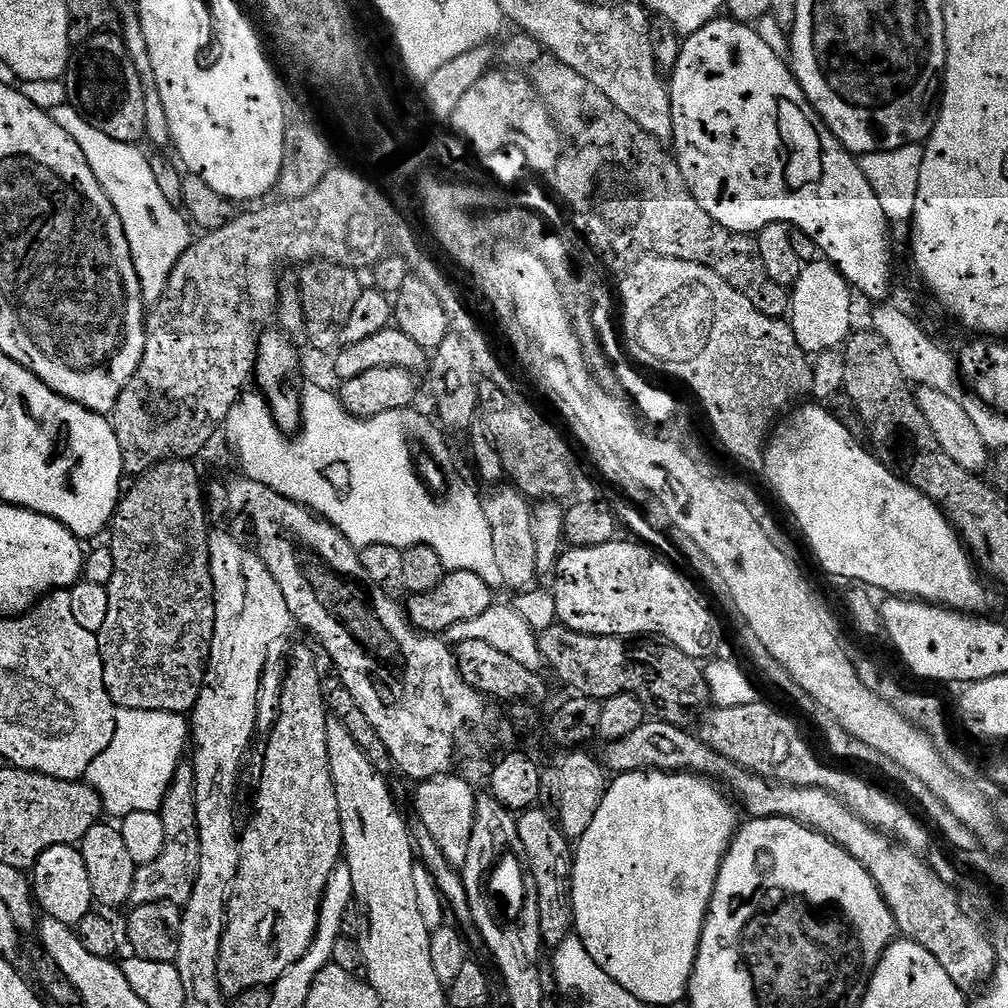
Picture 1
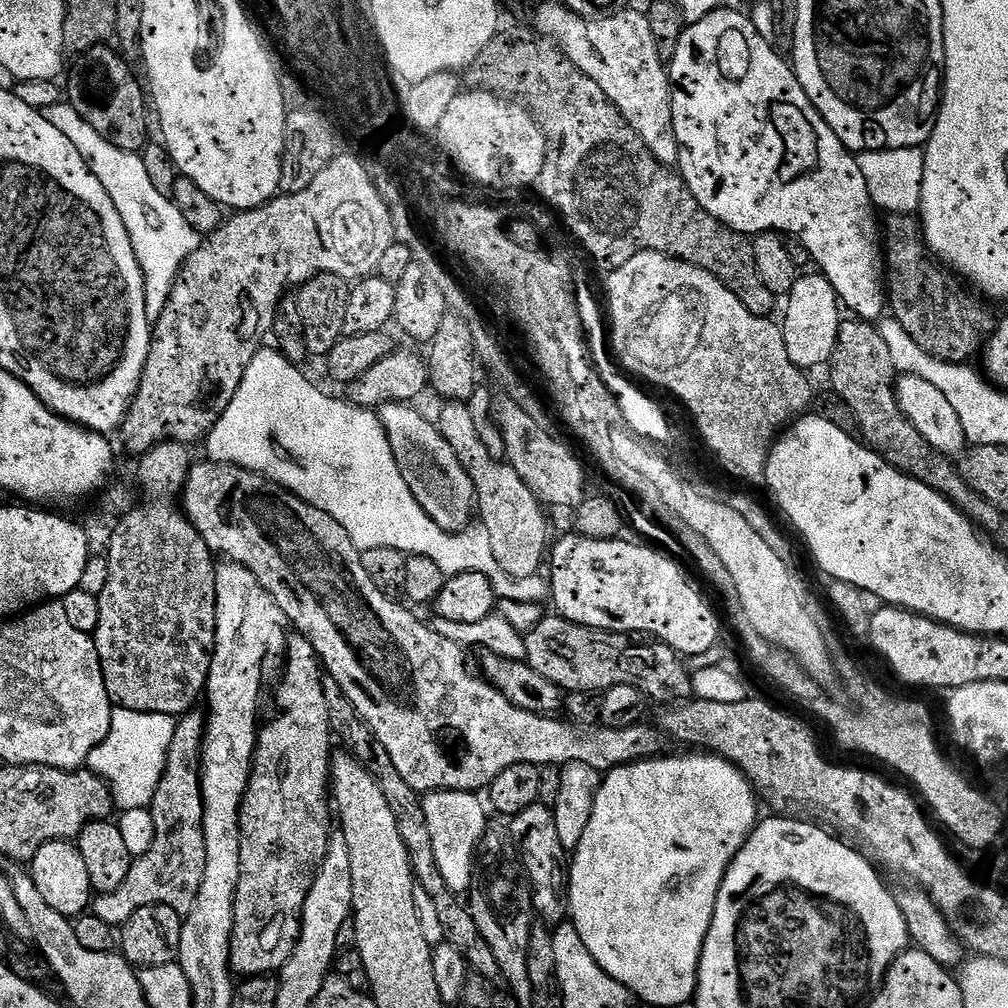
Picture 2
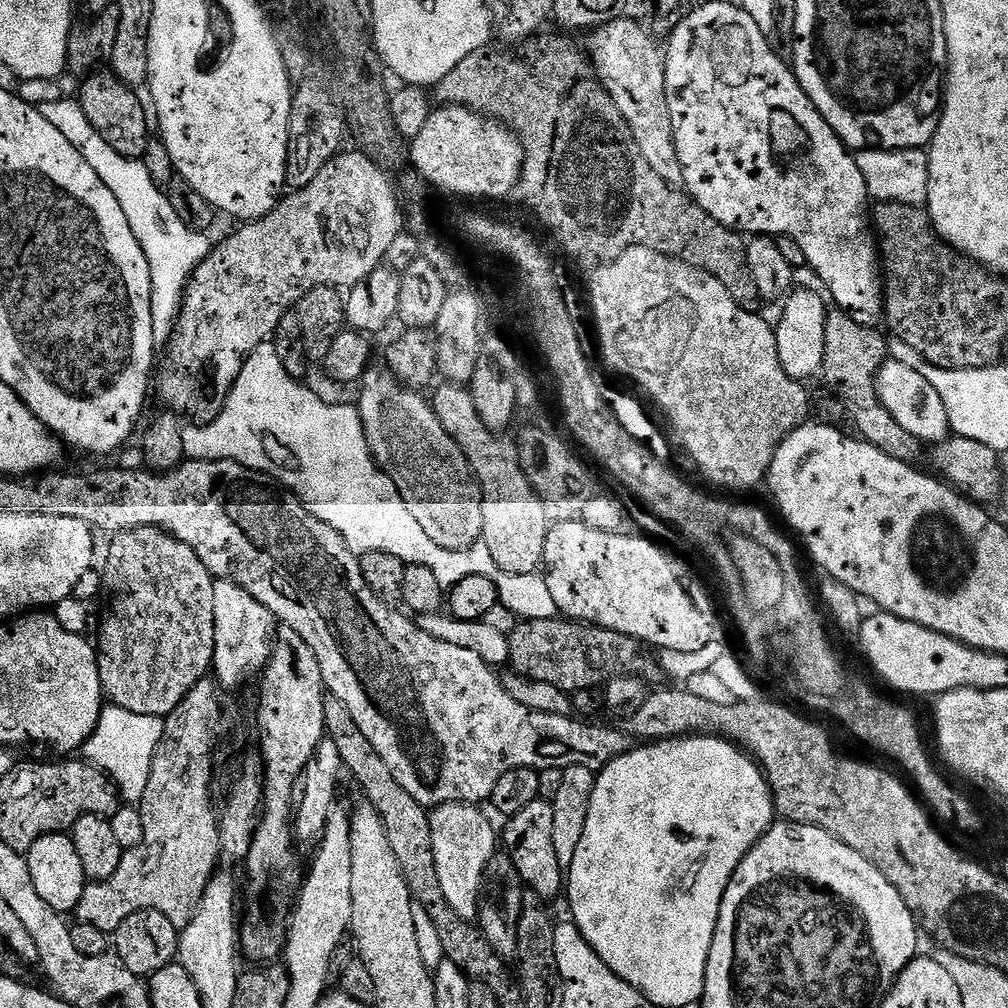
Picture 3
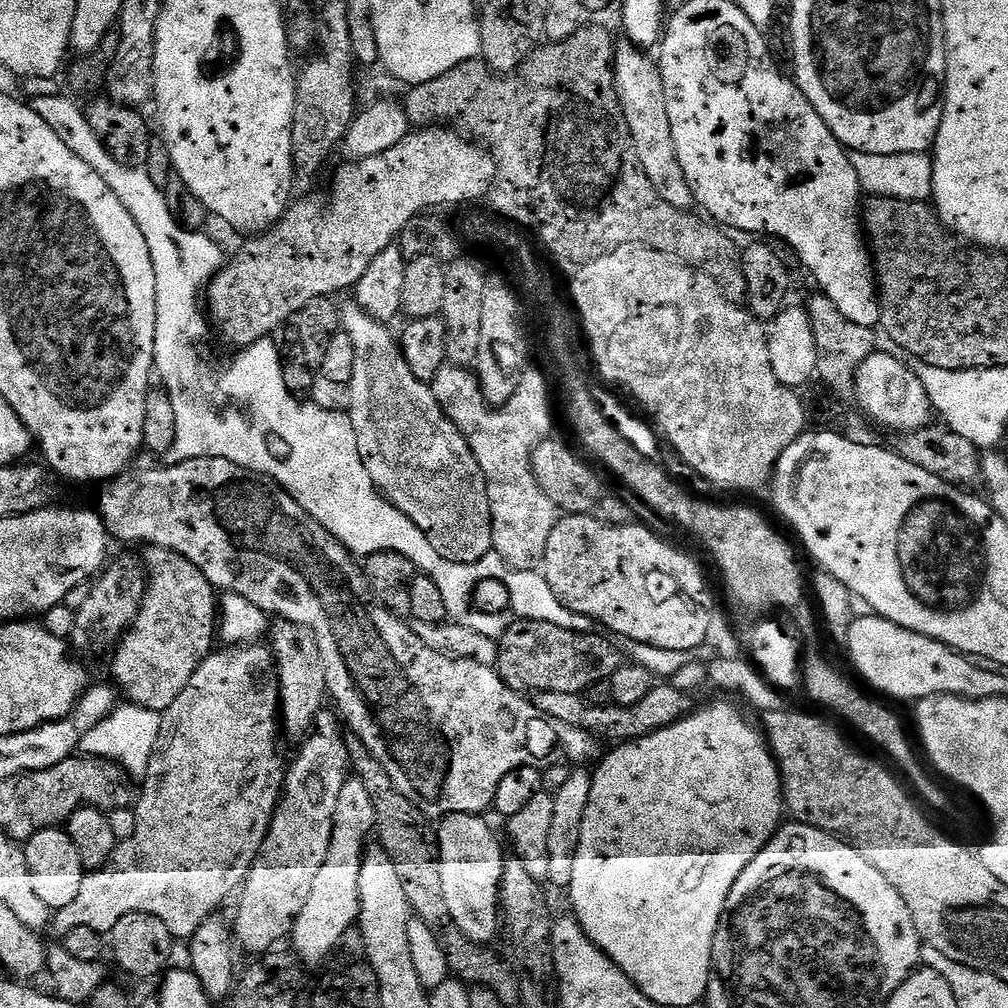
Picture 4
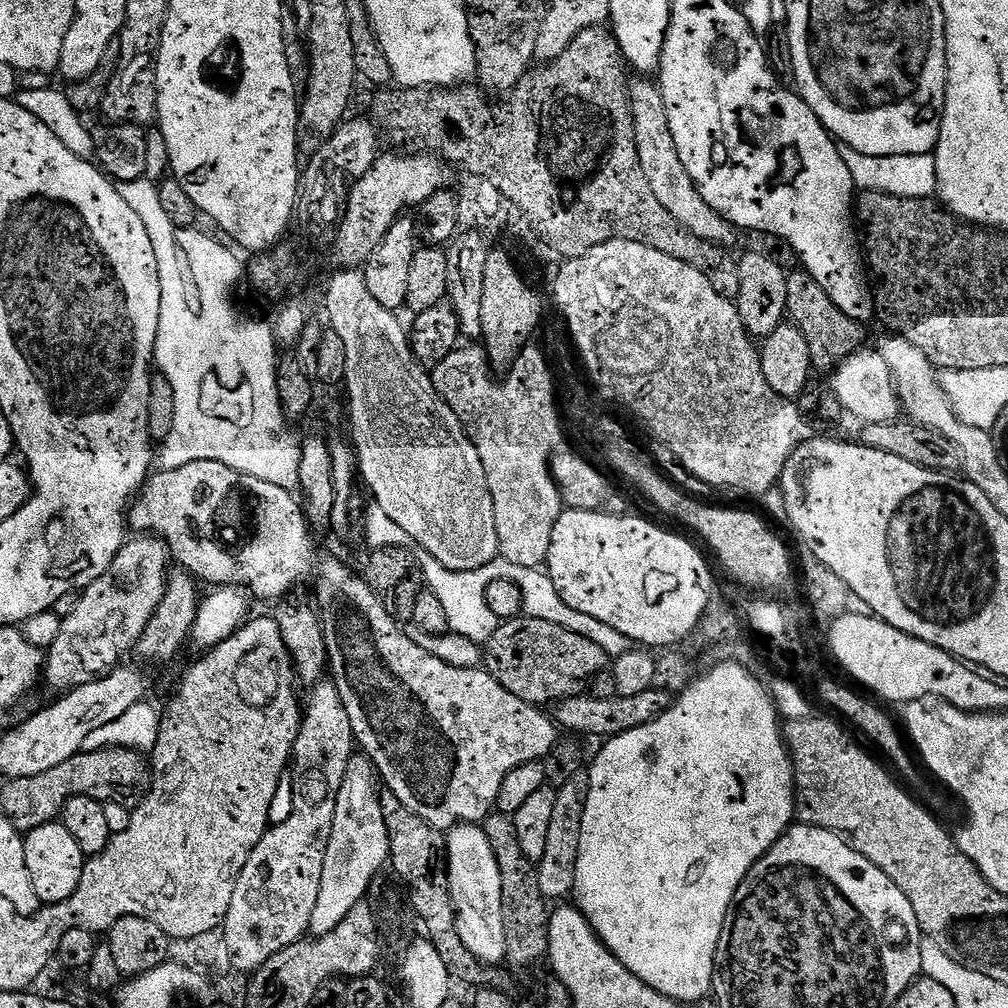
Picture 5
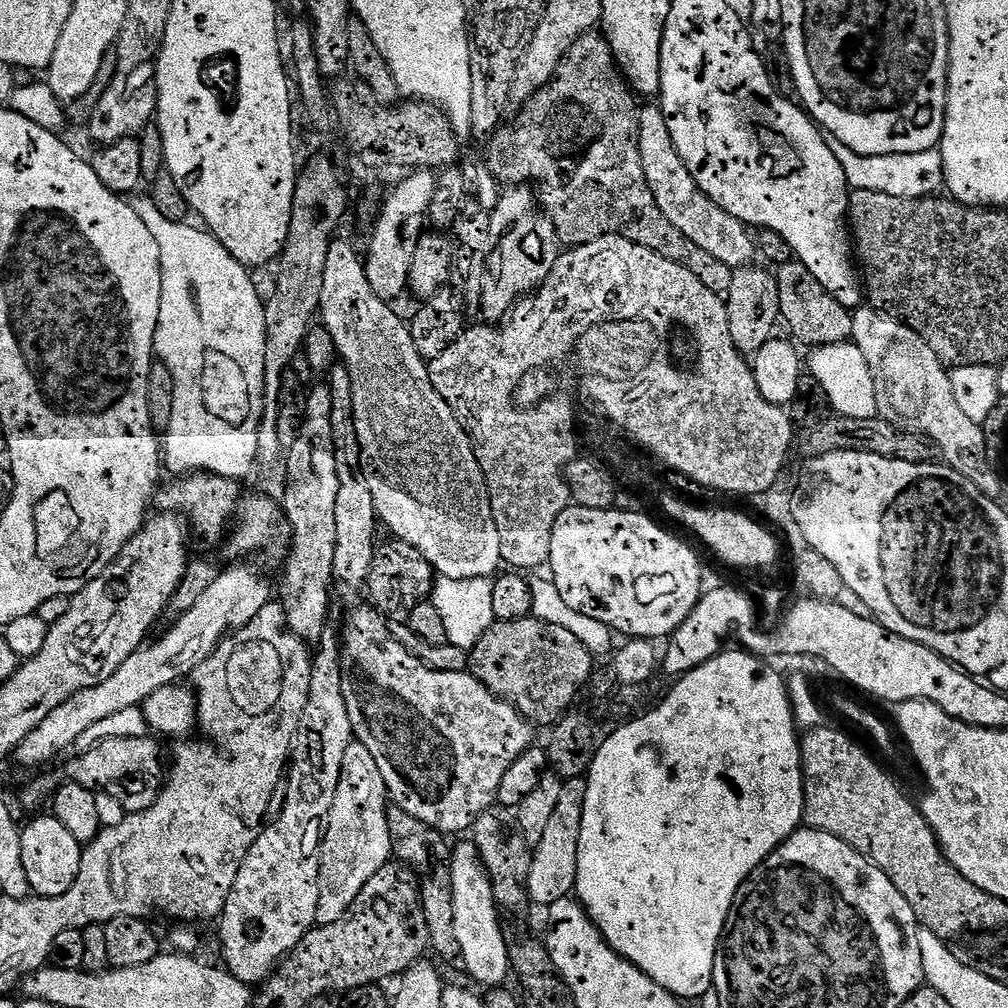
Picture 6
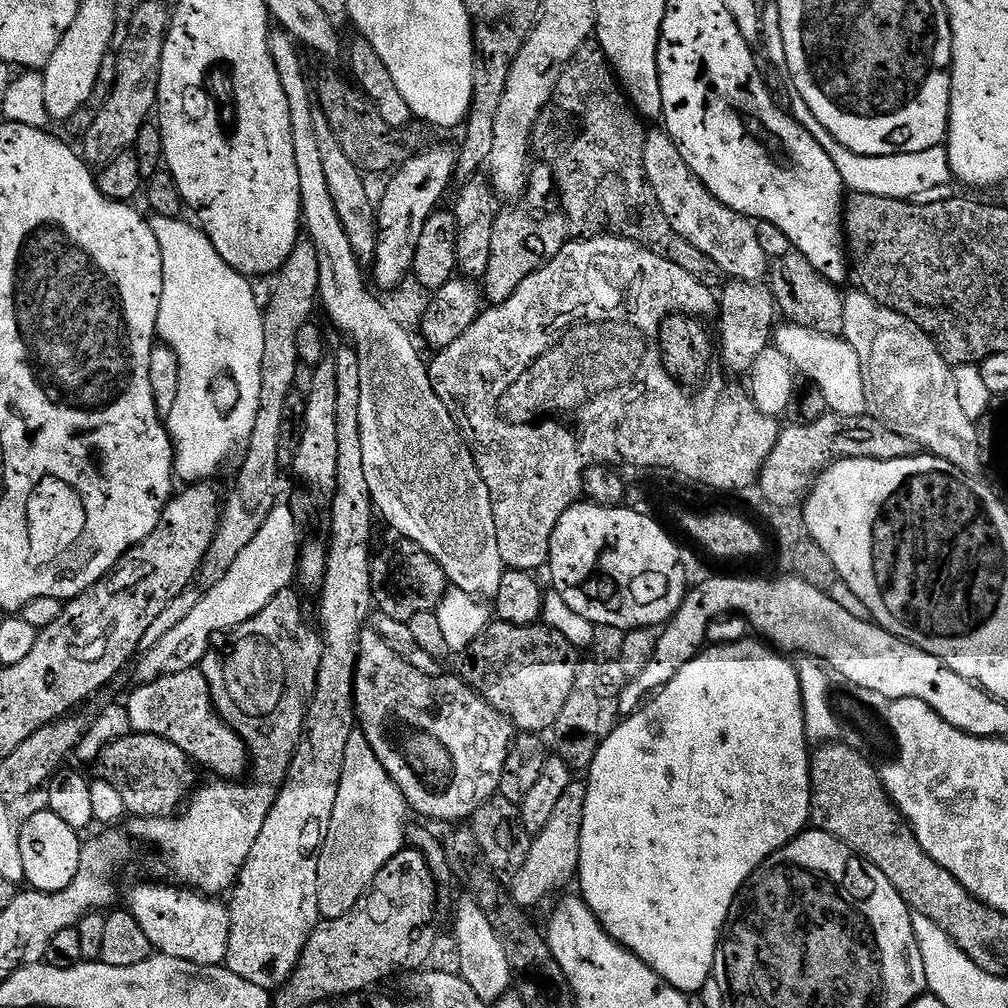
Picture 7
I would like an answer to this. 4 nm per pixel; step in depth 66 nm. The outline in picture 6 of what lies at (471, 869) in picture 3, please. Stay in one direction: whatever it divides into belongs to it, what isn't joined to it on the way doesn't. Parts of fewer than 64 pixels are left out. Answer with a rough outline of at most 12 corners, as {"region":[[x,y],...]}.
{"region":[[475,843],[452,848],[454,938],[485,989],[510,976],[505,925]]}

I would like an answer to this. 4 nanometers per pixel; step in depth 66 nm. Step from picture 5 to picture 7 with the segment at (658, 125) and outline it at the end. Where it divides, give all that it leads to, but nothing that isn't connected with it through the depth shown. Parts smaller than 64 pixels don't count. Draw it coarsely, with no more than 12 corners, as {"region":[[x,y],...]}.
{"region":[[656,128],[642,162],[662,214],[725,277],[760,282],[756,224]]}

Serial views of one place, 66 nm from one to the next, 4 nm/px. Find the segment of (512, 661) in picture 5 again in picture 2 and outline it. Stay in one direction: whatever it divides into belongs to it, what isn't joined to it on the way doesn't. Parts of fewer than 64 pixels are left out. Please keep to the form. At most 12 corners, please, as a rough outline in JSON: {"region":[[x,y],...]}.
{"region":[[545,615],[524,660],[565,693],[691,697],[668,644]]}

